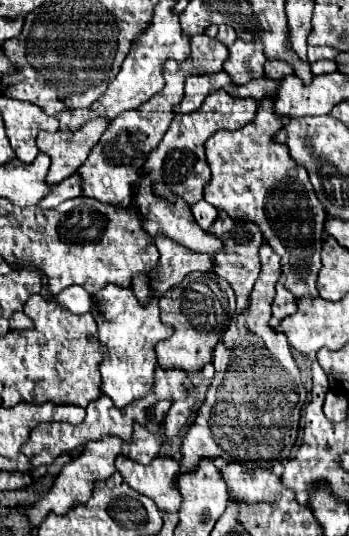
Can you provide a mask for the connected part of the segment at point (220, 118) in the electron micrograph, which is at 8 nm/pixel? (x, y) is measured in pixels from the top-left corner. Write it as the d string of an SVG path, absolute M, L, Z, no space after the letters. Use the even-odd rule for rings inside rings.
M211 92L199 110L183 116L175 116L171 126L167 128L159 146L147 156L145 168L155 184L155 194L161 194L167 200L175 200L181 196L187 204L195 204L203 198L203 186L211 178L211 172L205 162L205 140L213 136L217 130L237 130L245 124L253 122L257 112L255 100L235 100L227 96L227 92Z

